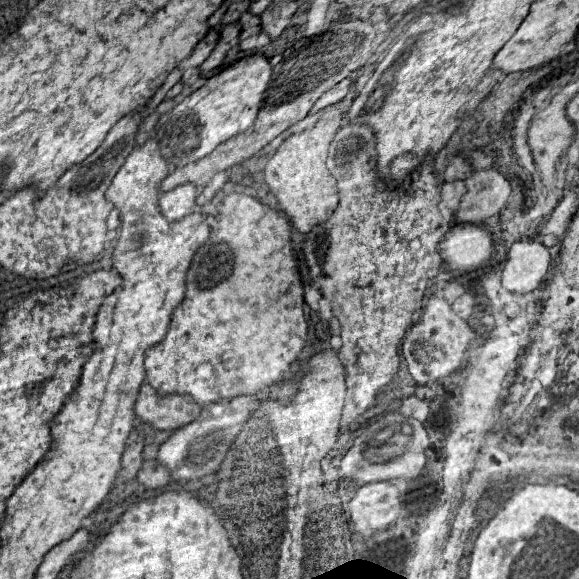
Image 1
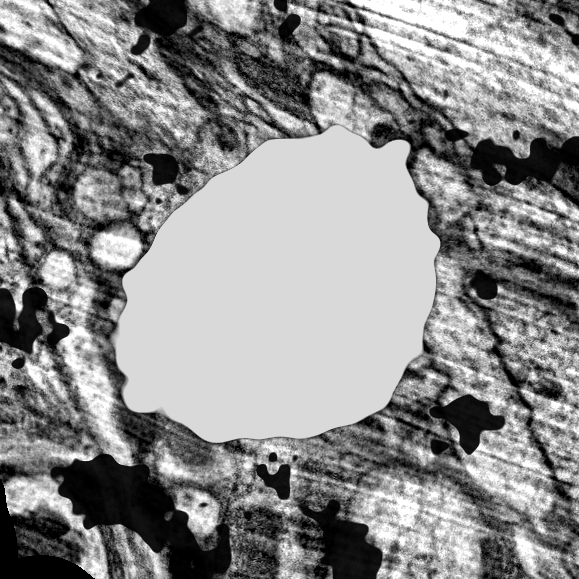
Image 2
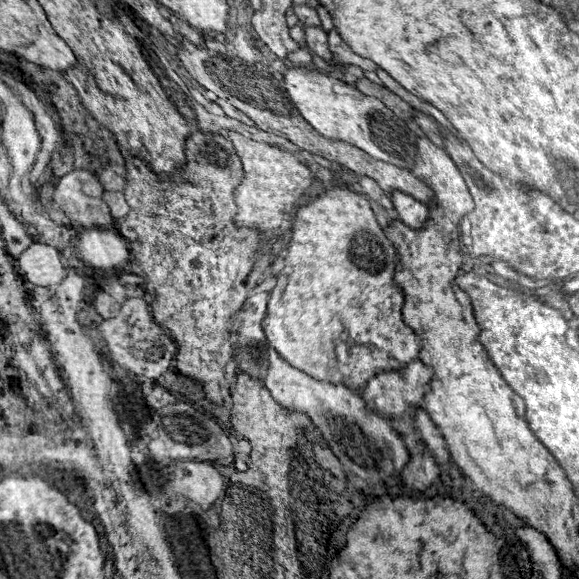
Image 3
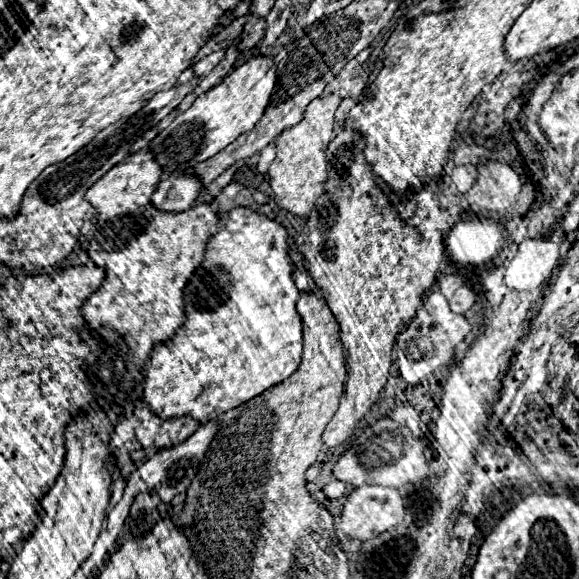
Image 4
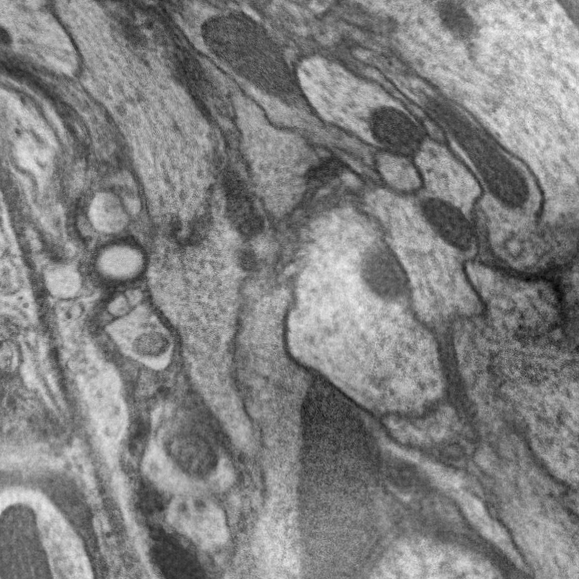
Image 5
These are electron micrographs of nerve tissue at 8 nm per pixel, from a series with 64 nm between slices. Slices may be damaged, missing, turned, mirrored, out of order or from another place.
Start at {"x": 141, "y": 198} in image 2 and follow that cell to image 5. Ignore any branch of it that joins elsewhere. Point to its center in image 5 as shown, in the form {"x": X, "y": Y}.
{"x": 133, "y": 204}

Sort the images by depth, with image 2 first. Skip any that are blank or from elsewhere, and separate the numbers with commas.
2, 3, 1, 4, 5

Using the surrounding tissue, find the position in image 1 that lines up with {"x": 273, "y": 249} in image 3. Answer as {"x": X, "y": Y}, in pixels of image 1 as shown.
{"x": 308, "y": 249}

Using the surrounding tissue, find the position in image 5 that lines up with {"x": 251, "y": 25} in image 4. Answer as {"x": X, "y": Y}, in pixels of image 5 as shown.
{"x": 323, "y": 26}

